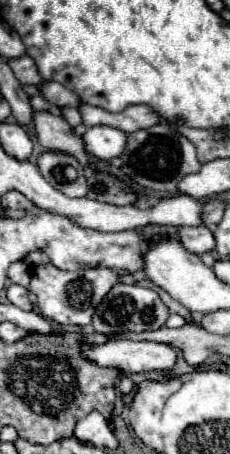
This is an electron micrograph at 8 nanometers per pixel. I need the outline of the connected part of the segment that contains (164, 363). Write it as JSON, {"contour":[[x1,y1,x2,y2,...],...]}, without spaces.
{"contour":[[126,338,108,340,106,344,82,342,82,356,102,368,118,368,126,376,150,370,172,370,176,362,176,352,170,344,134,342]]}

